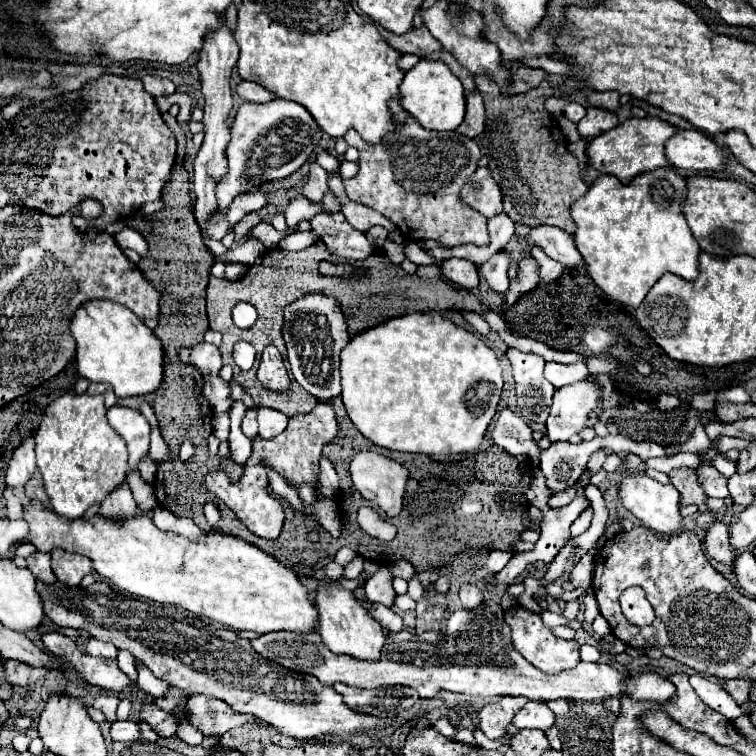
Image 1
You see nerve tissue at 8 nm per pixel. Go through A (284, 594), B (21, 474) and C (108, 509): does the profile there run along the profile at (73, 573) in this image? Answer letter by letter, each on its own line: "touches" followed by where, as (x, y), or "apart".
A: touches (76, 553)
B: apart
C: apart

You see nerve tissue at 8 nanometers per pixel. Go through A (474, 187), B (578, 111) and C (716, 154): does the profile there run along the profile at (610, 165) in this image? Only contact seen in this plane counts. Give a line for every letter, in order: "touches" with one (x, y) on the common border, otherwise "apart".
A: apart
B: apart
C: touches (666, 145)

